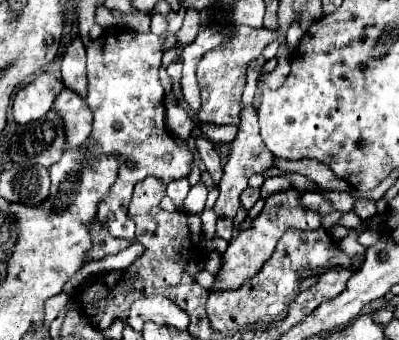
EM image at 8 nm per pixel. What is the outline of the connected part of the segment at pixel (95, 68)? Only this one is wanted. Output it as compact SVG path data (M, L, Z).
M121 26L107 30L99 40L91 40L87 46L87 104L93 112L91 136L101 145L103 154L117 154L121 162L119 176L97 210L99 222L103 222L103 228L113 238L135 238L135 226L127 214L127 206L133 186L139 180L155 176L167 184L187 176L193 160L187 146L177 146L171 140L169 128L165 128L165 94L159 82L161 44L161 38L151 32Z

